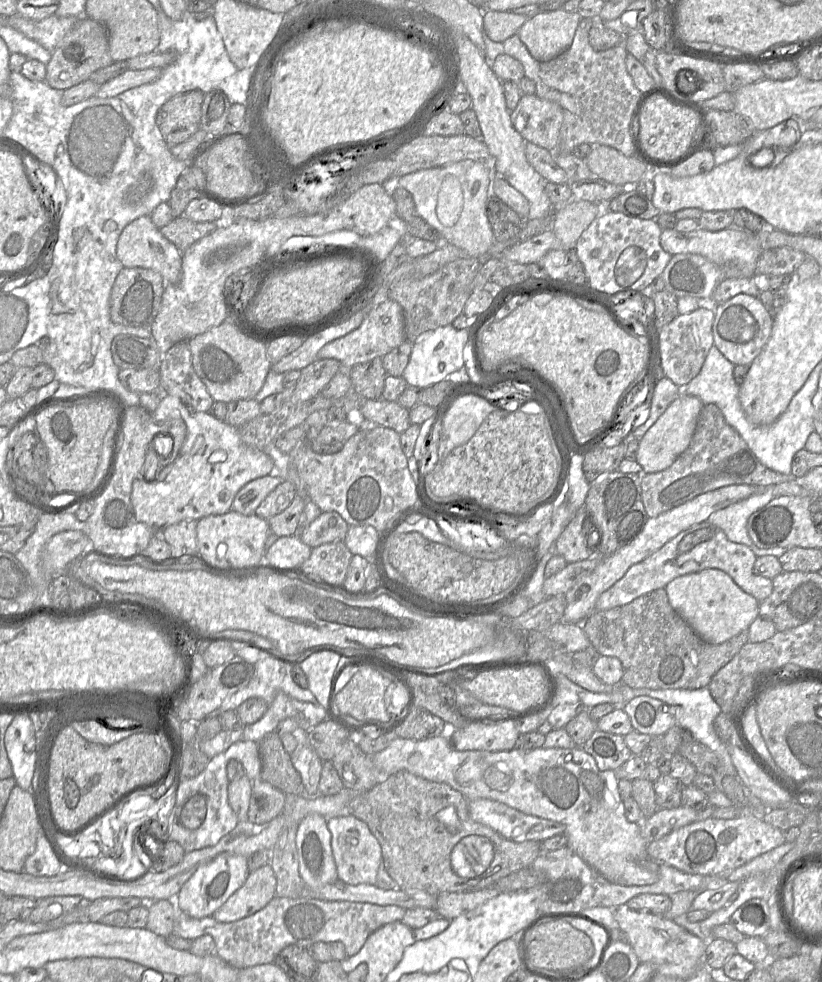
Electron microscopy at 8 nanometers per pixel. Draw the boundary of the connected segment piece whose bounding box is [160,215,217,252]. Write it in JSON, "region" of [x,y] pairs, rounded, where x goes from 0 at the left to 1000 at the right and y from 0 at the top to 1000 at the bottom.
{"region":[[[220,219],[195,232],[195,235],[201,242],[223,257],[262,233],[264,233],[262,226],[238,226]]]}

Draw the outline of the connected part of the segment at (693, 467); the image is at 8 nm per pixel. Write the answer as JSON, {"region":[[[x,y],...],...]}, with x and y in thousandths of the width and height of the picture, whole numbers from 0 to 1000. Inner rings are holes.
{"region":[[[863,410],[855,412],[838,455],[821,470],[807,480],[781,483],[780,507],[788,525],[798,526],[877,496],[898,493],[940,495],[965,487],[927,473],[908,449],[884,430],[875,413]]]}

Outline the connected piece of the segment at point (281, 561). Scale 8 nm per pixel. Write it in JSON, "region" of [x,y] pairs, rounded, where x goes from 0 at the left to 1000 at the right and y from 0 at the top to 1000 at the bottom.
{"region":[[[364,546],[339,547],[325,560],[322,571],[342,579],[365,578],[377,567],[380,558],[369,553]]]}

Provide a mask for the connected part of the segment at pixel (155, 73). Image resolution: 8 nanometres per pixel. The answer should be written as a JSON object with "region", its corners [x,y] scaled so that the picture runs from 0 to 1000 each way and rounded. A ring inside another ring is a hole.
{"region":[[[197,69],[155,71],[145,77],[123,86],[116,98],[131,100],[145,97],[159,90],[187,84],[195,78],[196,73]]]}

